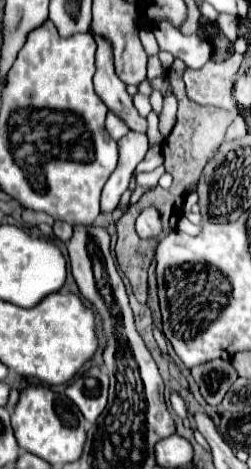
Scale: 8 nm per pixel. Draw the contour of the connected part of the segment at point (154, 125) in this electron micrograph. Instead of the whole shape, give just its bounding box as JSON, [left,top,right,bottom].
[147,111,164,145]

